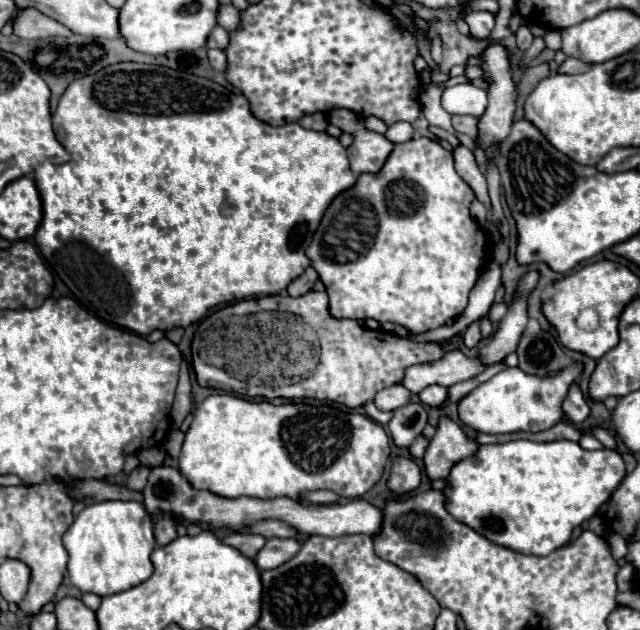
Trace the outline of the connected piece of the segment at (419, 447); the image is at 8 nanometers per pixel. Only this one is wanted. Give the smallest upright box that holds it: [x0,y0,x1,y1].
[409,435,429,461]

